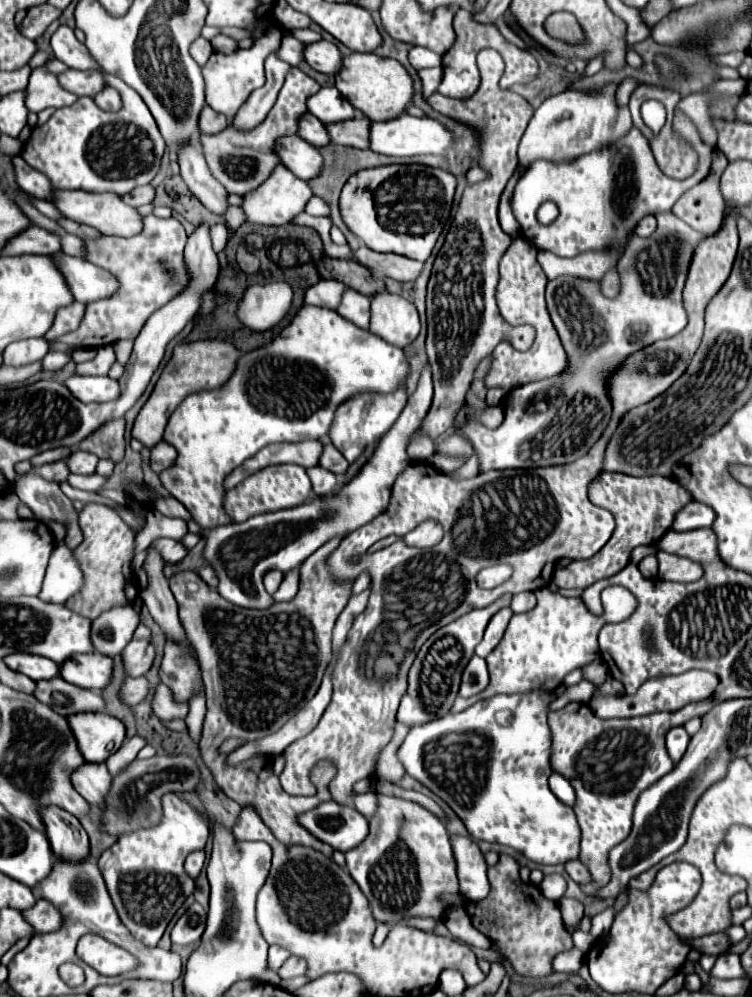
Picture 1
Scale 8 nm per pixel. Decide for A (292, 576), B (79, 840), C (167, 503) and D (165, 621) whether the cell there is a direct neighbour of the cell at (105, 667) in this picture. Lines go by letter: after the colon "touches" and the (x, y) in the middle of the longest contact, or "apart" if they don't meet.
A: apart
B: apart
C: apart
D: apart

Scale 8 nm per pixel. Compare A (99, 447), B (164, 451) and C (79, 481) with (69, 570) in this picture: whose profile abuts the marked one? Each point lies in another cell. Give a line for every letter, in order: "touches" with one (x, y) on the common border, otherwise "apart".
A: apart
B: apart
C: apart

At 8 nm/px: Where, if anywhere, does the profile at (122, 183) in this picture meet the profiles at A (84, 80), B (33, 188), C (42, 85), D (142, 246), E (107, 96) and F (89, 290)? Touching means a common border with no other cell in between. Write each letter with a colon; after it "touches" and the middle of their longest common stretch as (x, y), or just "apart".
A: touches (87, 96)
B: touches (37, 170)
C: touches (68, 104)
D: apart
E: touches (110, 110)
F: apart

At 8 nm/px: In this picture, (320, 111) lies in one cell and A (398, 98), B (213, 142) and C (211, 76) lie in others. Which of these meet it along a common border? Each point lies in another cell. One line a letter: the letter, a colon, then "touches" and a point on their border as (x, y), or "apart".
A: touches (346, 98)
B: touches (309, 97)
C: apart

